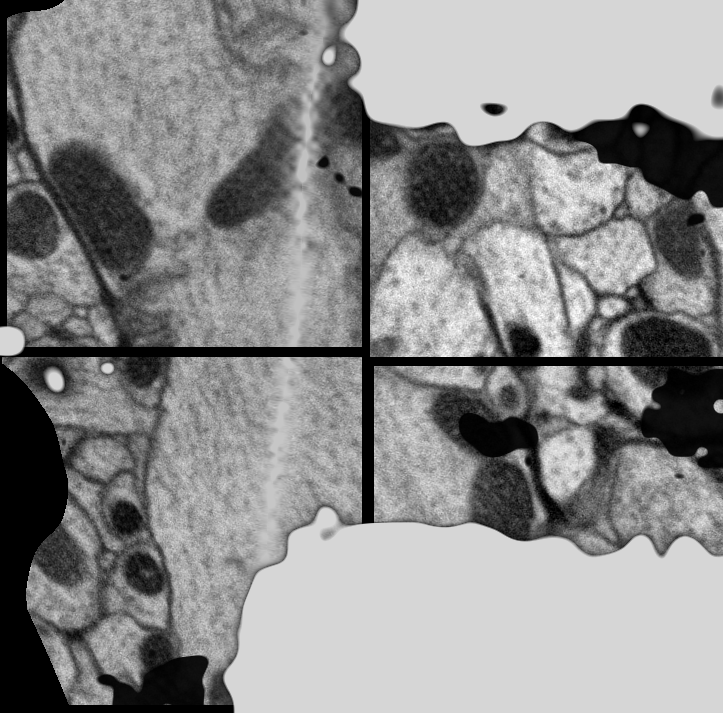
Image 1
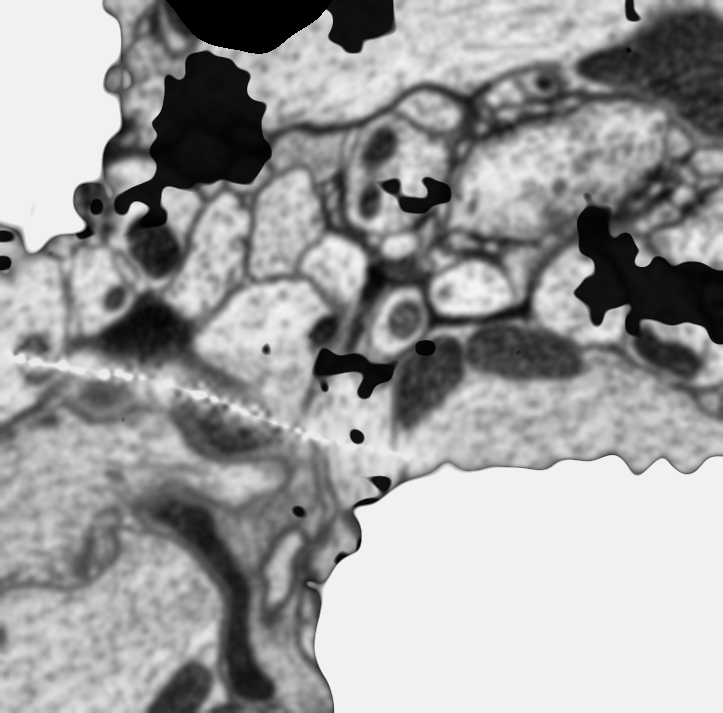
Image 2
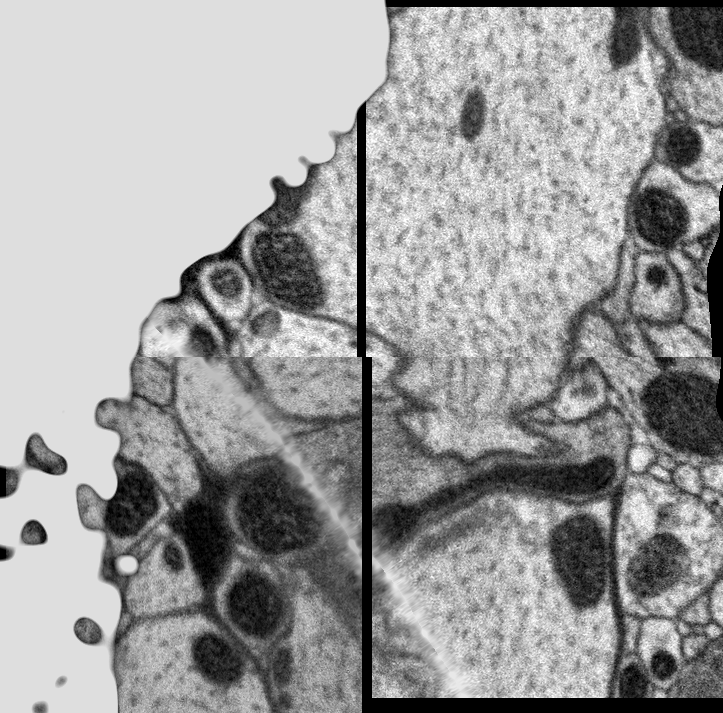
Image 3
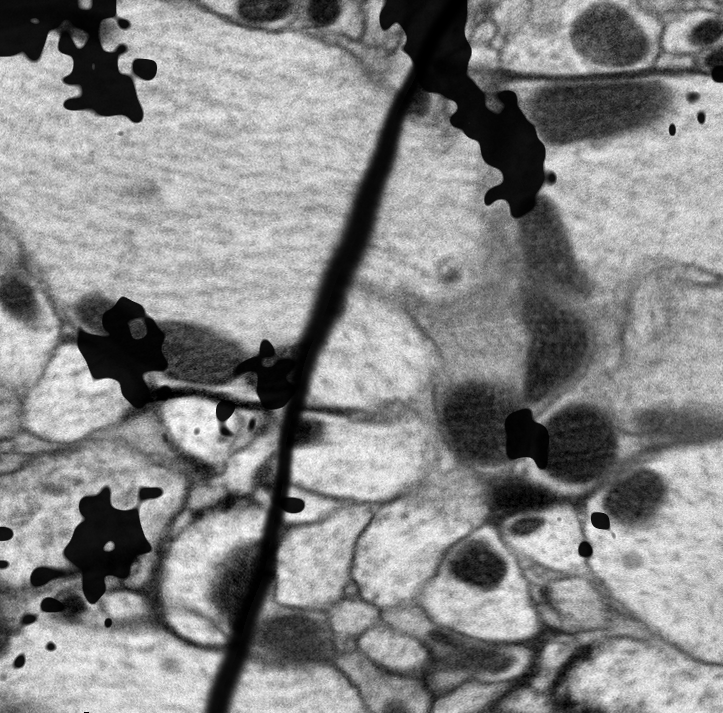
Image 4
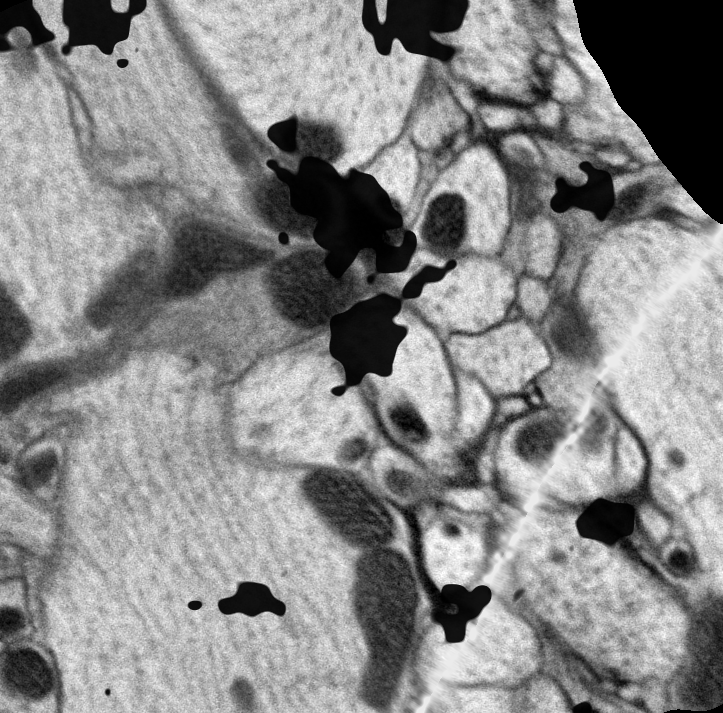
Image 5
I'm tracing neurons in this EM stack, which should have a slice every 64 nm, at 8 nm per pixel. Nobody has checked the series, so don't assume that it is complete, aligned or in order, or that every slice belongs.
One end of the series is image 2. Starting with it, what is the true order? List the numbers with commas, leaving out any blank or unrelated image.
2, 3, 5, 4, 1

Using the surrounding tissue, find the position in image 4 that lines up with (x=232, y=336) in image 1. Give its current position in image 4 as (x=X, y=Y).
(x=406, y=177)

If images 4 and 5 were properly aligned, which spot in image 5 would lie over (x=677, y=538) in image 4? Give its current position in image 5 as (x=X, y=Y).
(x=338, y=87)

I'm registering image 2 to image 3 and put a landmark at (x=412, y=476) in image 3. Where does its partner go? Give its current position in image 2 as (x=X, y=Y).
(x=242, y=528)

